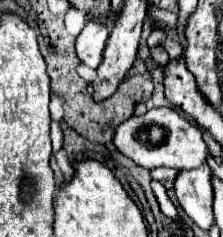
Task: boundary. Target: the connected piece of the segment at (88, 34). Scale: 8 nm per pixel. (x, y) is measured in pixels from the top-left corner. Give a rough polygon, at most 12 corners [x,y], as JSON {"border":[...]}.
{"border":[[92,20],[76,38],[82,64],[100,66],[110,32]]}

